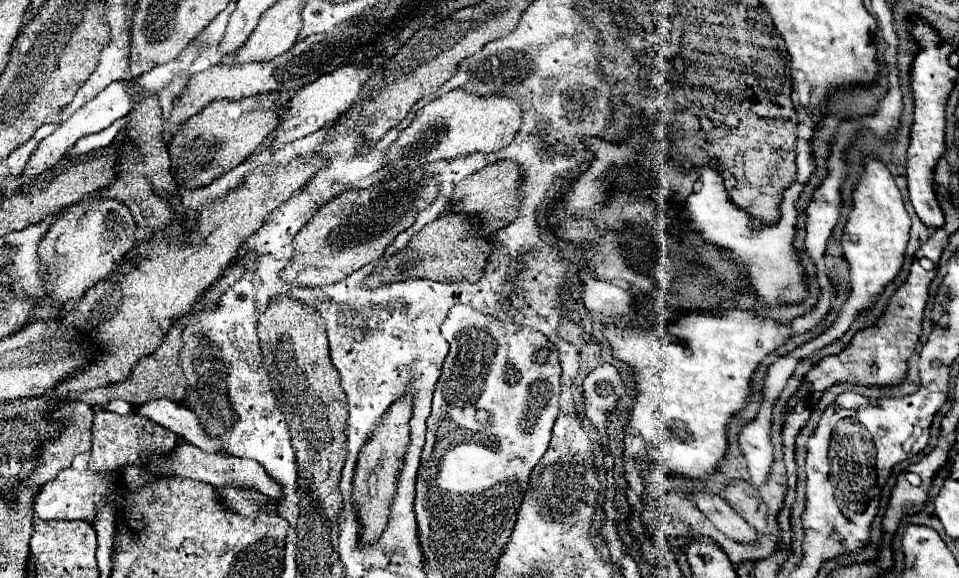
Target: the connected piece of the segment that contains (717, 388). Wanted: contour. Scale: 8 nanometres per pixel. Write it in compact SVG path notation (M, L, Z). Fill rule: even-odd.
M834 143L832 157L828 159L828 179L824 179L824 183L816 189L808 207L806 255L818 267L818 281L822 289L814 311L794 319L790 325L760 319L754 311L730 309L716 313L694 309L678 321L663 326L654 324L641 329L620 329L614 325L604 327L604 337L610 341L614 357L634 367L638 383L638 397L630 419L634 435L628 437L626 443L628 495L634 495L634 485L644 485L642 465L646 460L655 463L664 461L674 477L708 481L726 459L730 417L750 403L750 385L756 367L790 337L812 331L824 323L830 311L830 295L834 291L824 267L824 253L826 241L840 219L842 185L848 177L848 173L840 173L842 157L842 147ZM645 440L648 442L646 449L643 445Z

